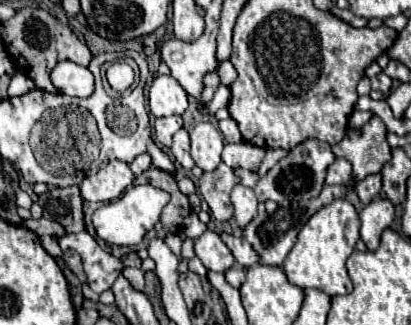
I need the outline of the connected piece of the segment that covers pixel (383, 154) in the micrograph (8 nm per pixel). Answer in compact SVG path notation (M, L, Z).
M374 116L364 128L350 130L342 142L332 146L336 156L348 158L348 162L352 162L356 182L368 174L378 174L384 162L388 162L390 146L386 142L386 132L388 130L384 122Z

